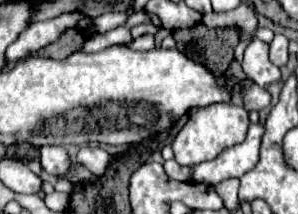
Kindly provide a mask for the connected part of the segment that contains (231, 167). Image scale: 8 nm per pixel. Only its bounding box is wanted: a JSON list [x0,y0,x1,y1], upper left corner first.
[191,122,265,186]

